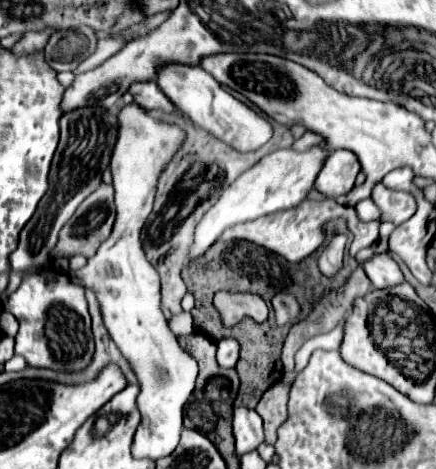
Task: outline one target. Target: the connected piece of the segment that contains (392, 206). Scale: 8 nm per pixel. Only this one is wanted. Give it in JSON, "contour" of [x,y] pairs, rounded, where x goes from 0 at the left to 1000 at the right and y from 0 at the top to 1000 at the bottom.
{"contour":[[[878,394],[878,450],[874,463],[883,471],[897,471],[906,480],[933,471],[952,450],[947,416],[924,412],[924,407],[901,407]]]}

